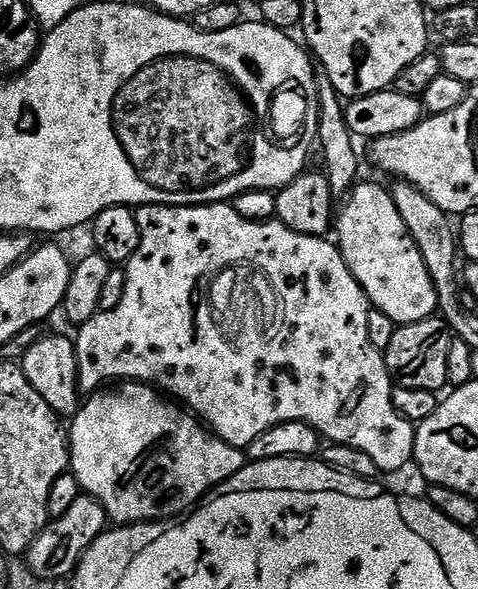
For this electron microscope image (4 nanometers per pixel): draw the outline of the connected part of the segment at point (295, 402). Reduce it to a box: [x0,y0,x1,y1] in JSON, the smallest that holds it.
[74,202,416,472]

